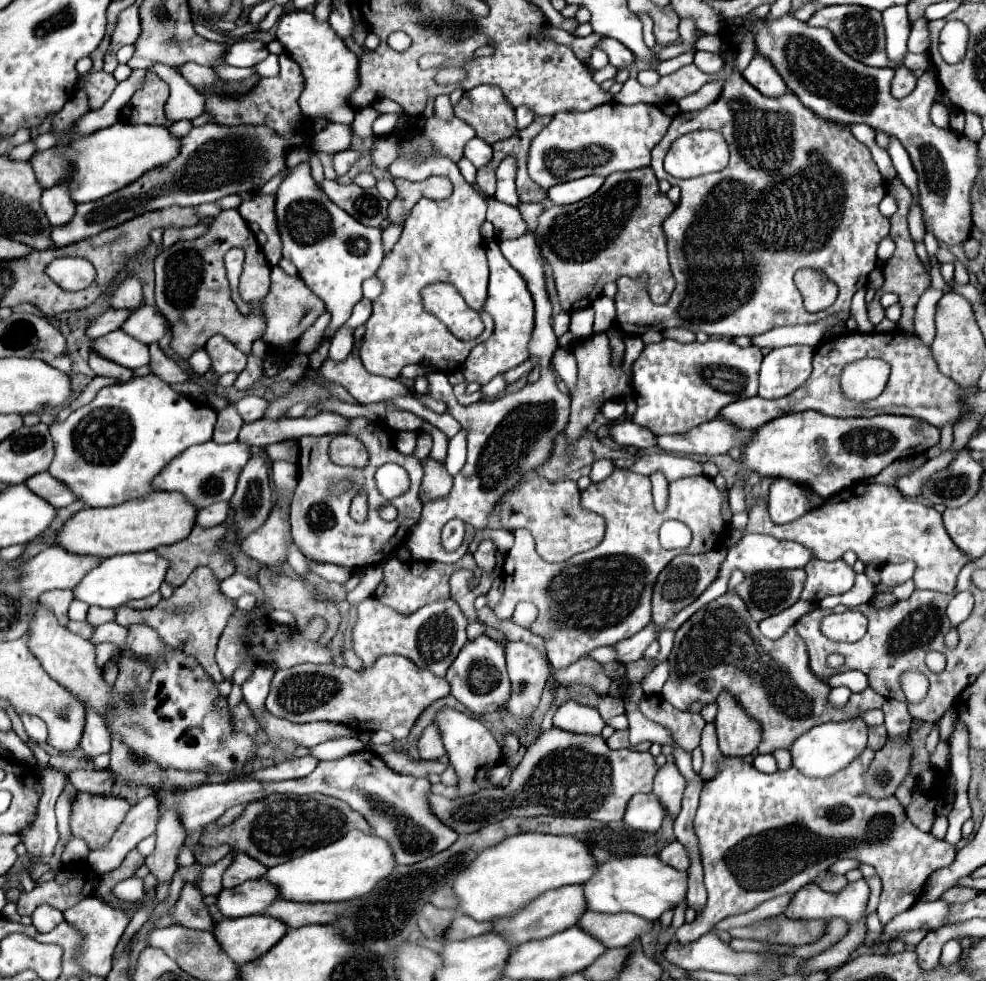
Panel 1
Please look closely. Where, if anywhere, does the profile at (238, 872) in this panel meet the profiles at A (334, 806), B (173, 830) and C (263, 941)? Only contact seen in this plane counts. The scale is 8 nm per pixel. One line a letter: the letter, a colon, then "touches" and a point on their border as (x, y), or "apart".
A: touches (250, 856)
B: apart
C: apart

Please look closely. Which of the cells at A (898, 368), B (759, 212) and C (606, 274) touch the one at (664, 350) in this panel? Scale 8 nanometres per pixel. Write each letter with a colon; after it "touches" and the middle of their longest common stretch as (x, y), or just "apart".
A: touches (735, 401)
B: touches (723, 337)
C: apart

